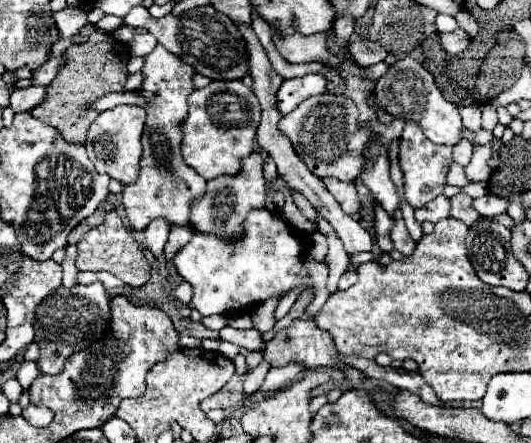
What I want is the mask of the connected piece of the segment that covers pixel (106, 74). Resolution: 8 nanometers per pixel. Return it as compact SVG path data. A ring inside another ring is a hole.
M87 24L79 30L77 36L87 38L81 44L71 44L65 54L65 62L59 66L55 80L47 86L45 100L31 110L35 118L43 124L53 126L61 132L61 136L71 144L85 144L87 130L91 122L99 116L91 102L99 100L109 92L125 92L127 60L129 60L129 46L115 40L111 34L99 30L95 24Z

